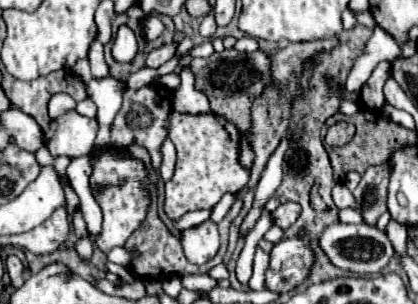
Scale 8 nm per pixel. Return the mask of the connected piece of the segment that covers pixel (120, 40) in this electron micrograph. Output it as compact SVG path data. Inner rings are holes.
M120 27L118 37L114 41L114 49L112 49L114 59L120 63L128 63L130 59L134 59L136 51L138 51L136 43L128 43L128 27Z

